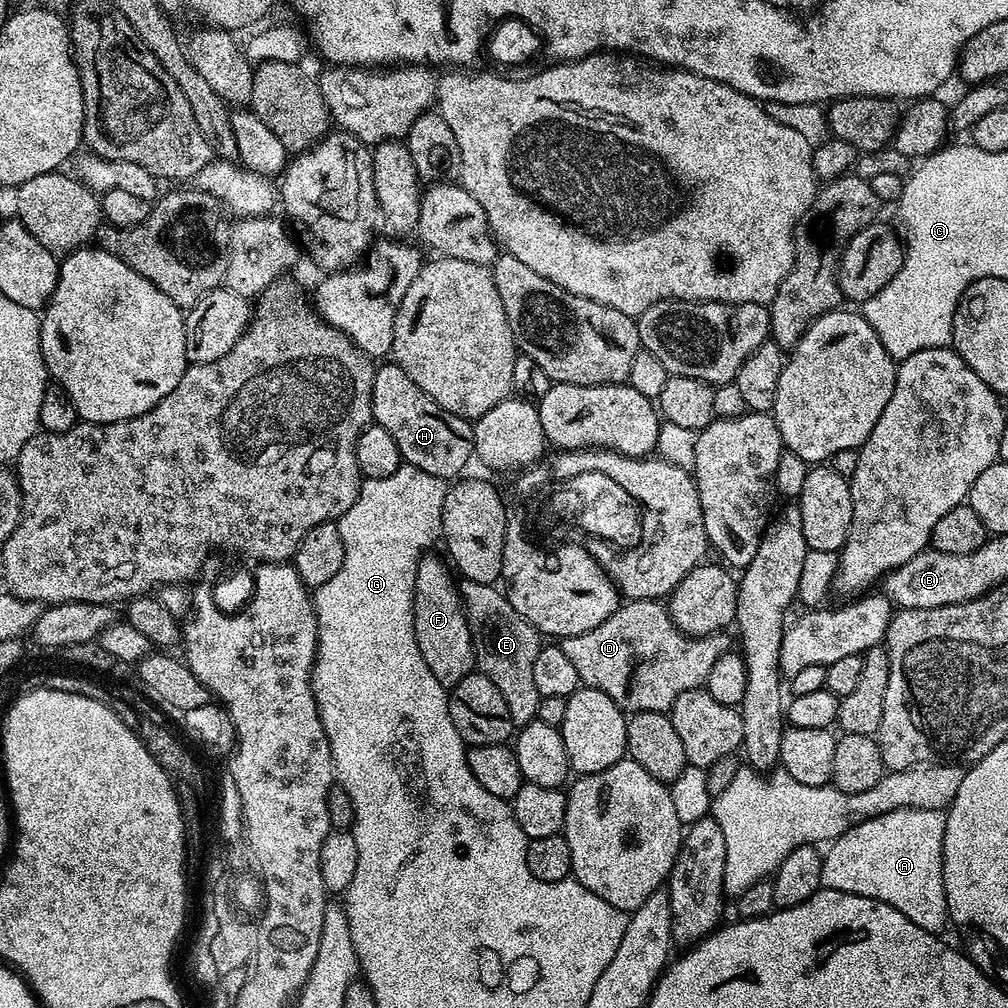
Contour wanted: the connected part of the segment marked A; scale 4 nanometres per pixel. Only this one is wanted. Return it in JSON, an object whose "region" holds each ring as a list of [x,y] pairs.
{"region":[[[902,808],[900,810],[890,810],[886,814],[878,814],[878,818],[870,818],[866,822],[858,822],[853,824],[850,830],[846,830],[846,834],[842,834],[837,840],[831,841],[827,845],[826,851],[823,853],[824,865],[822,866],[822,885],[830,890],[842,890],[846,894],[858,894],[866,898],[874,898],[878,902],[886,902],[890,906],[894,906],[894,910],[898,910],[905,914],[915,925],[922,926],[927,932],[943,933],[943,928],[949,923],[948,903],[946,902],[946,894],[944,893],[944,835],[946,834],[946,815],[941,809],[920,810],[918,808]]]}

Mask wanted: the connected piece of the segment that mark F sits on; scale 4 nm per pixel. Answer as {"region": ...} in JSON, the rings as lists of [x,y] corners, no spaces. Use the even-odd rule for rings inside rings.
{"region":[[[432,554],[421,555],[416,561],[414,638],[418,638],[418,650],[422,650],[426,666],[430,666],[430,674],[434,674],[440,684],[451,686],[462,682],[462,678],[474,670],[476,655],[457,581],[452,581],[453,573],[443,559],[440,561],[438,557],[428,555]]]}

